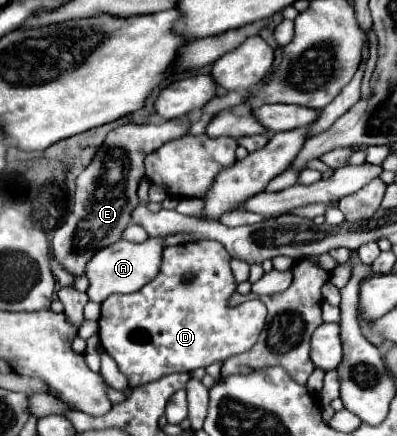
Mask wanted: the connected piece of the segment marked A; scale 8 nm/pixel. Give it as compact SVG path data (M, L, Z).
M150 237L144 243L130 243L120 239L118 243L98 251L98 255L94 255L90 259L90 263L86 265L86 277L90 281L88 287L88 297L90 301L94 299L94 303L102 303L108 295L112 293L134 293L140 287L144 287L148 281L152 281L158 273L160 267L160 259L162 259L162 237Z

